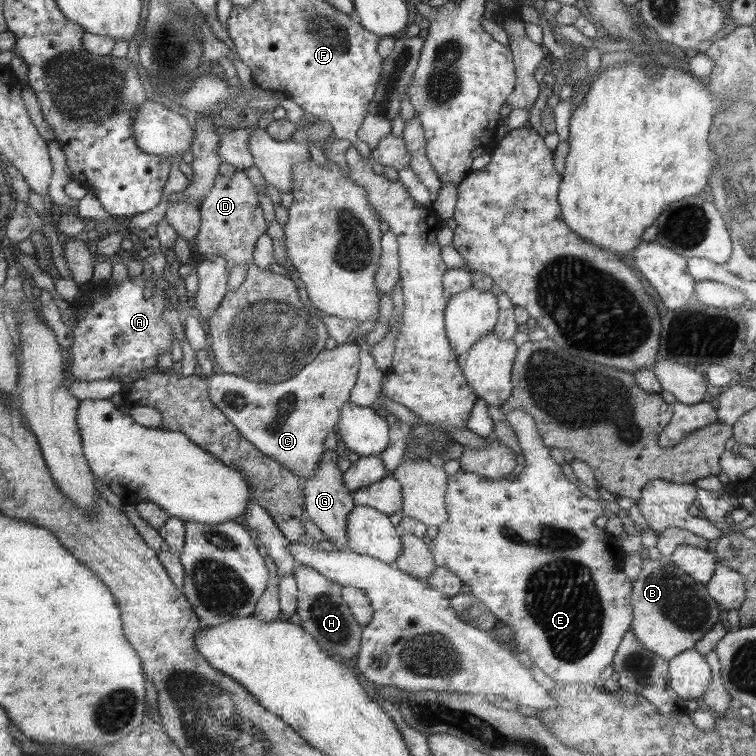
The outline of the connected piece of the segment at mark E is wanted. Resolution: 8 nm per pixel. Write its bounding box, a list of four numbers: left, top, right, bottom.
[428,407,632,684]

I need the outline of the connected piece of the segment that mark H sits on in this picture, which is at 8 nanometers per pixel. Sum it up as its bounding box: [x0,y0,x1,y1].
[293,563,363,667]

